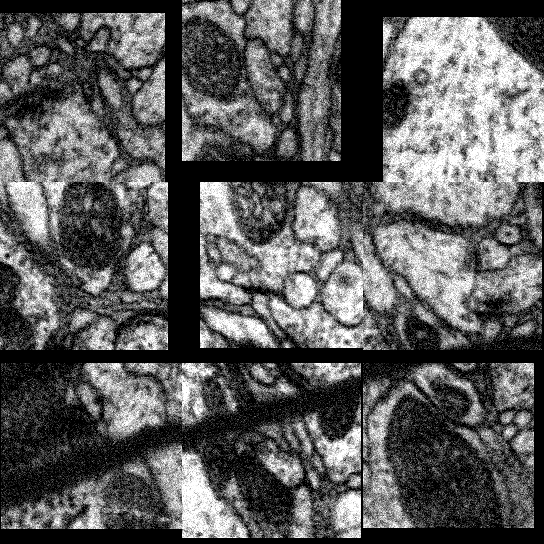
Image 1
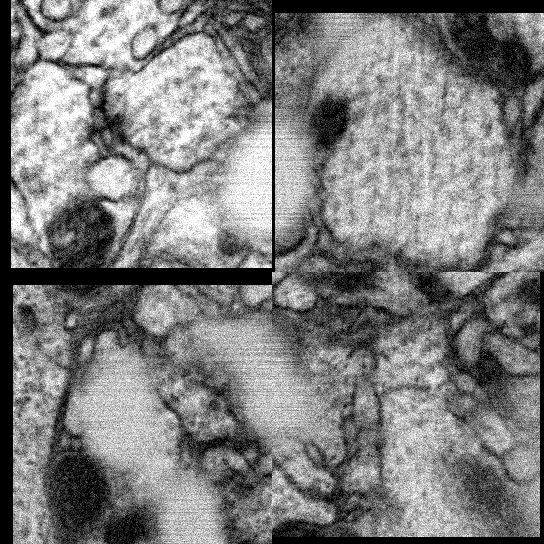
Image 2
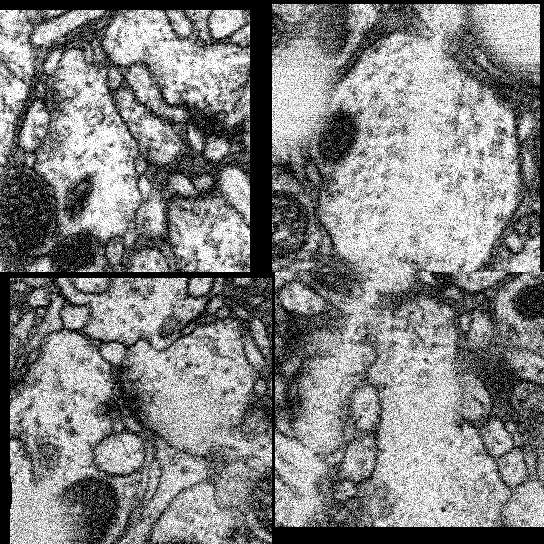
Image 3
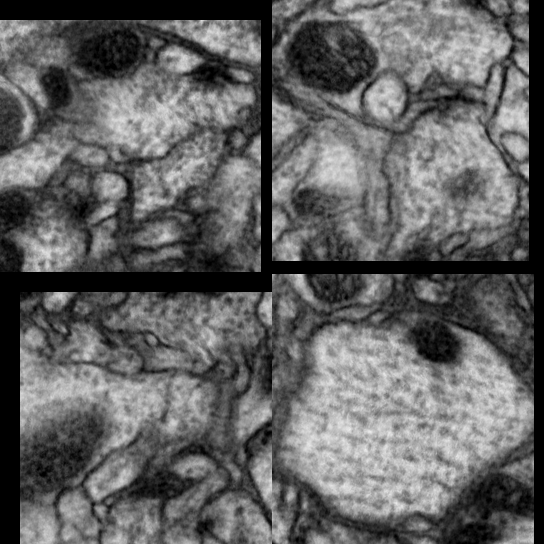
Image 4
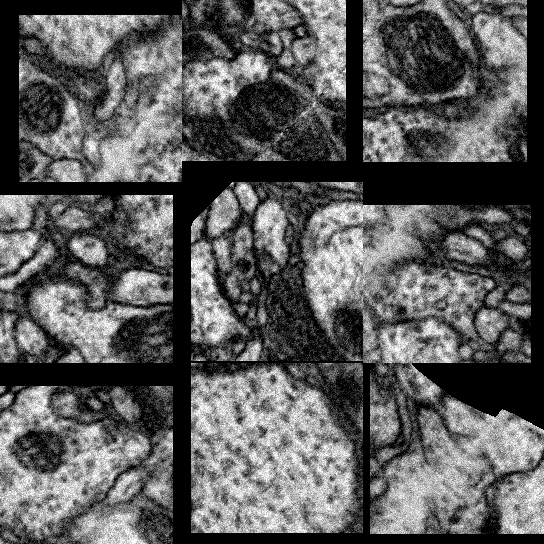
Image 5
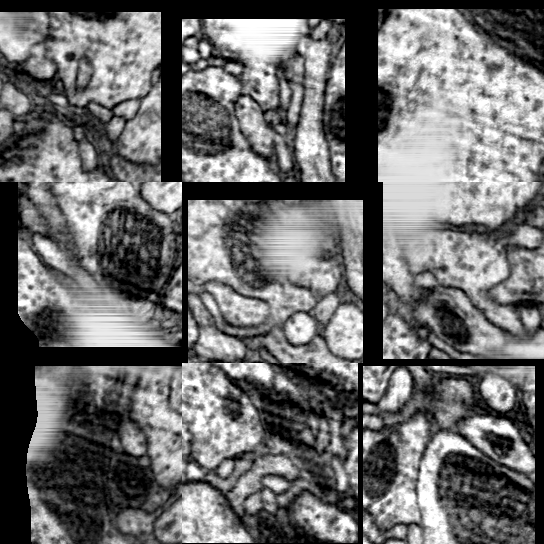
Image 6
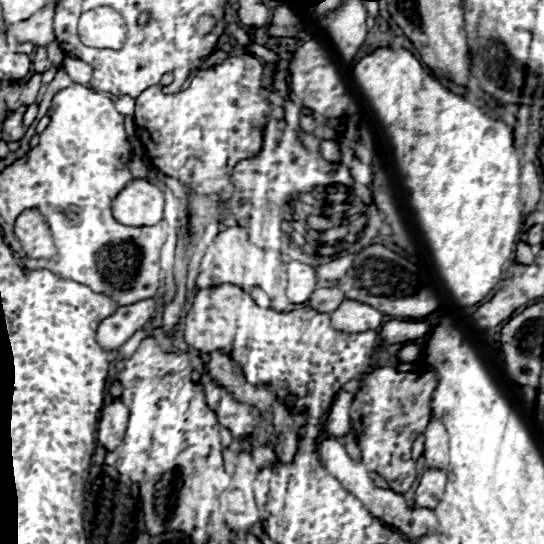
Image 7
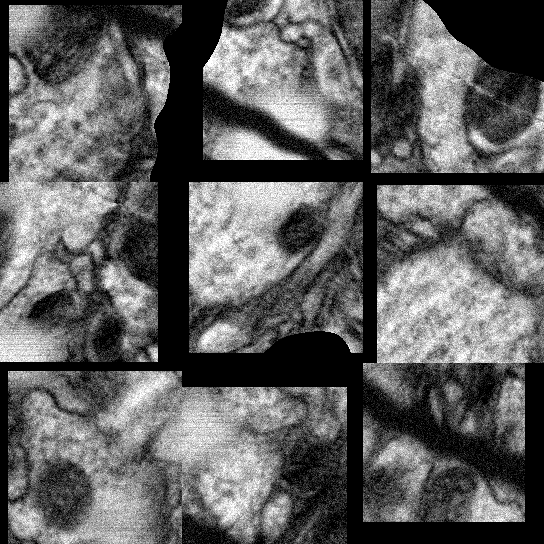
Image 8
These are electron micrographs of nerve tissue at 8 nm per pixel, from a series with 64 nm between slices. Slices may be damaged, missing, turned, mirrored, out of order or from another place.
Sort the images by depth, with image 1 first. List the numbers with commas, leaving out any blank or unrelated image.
1, 6, 8, 5, 4, 2, 3, 7

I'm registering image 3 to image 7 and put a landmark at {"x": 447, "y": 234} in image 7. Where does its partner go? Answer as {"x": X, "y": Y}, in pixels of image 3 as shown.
{"x": 443, "y": 210}

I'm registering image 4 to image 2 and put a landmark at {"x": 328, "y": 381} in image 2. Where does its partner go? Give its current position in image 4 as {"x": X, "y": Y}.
{"x": 183, "y": 324}

